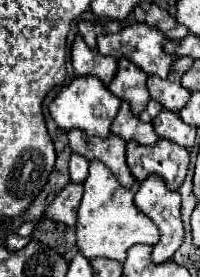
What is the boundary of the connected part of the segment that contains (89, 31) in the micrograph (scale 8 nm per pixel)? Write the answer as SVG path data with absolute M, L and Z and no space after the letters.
M78 21L78 31L84 35L84 41L96 49L96 35L102 31L102 25L98 23L90 23L90 21Z

